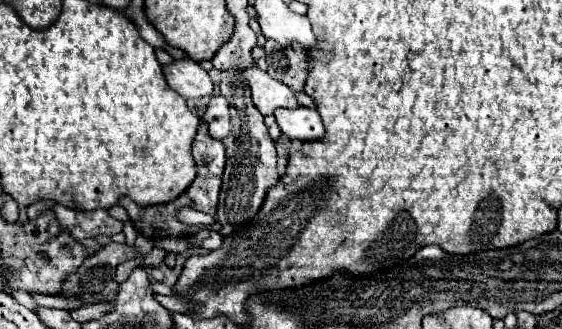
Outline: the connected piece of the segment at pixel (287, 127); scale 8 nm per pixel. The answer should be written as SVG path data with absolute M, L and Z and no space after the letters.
M297 106L293 110L277 108L275 118L281 132L291 140L307 142L307 140L321 140L325 136L321 116L313 108L307 106Z

